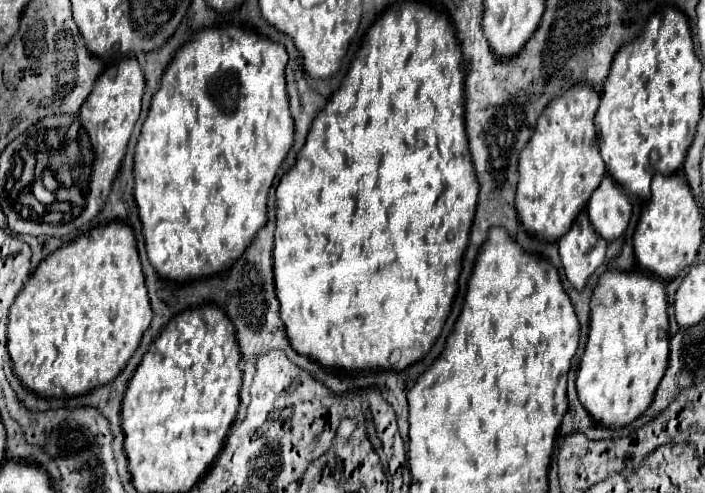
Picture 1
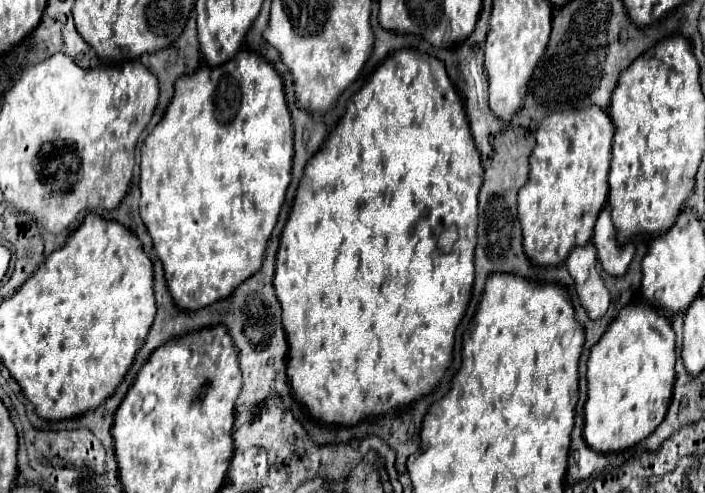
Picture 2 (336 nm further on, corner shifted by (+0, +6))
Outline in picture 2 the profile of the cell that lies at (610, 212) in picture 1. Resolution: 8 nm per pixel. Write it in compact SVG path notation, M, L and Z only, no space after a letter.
M604 209L596 221L594 245L596 245L596 253L600 257L600 265L608 275L622 277L628 271L630 261L634 257L634 245L618 247L616 229L610 221L608 209Z

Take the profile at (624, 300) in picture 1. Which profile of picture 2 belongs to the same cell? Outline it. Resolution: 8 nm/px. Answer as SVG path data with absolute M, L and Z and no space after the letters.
M648 303L624 307L588 359L584 439L596 453L618 453L646 439L668 411L674 387L674 329Z

